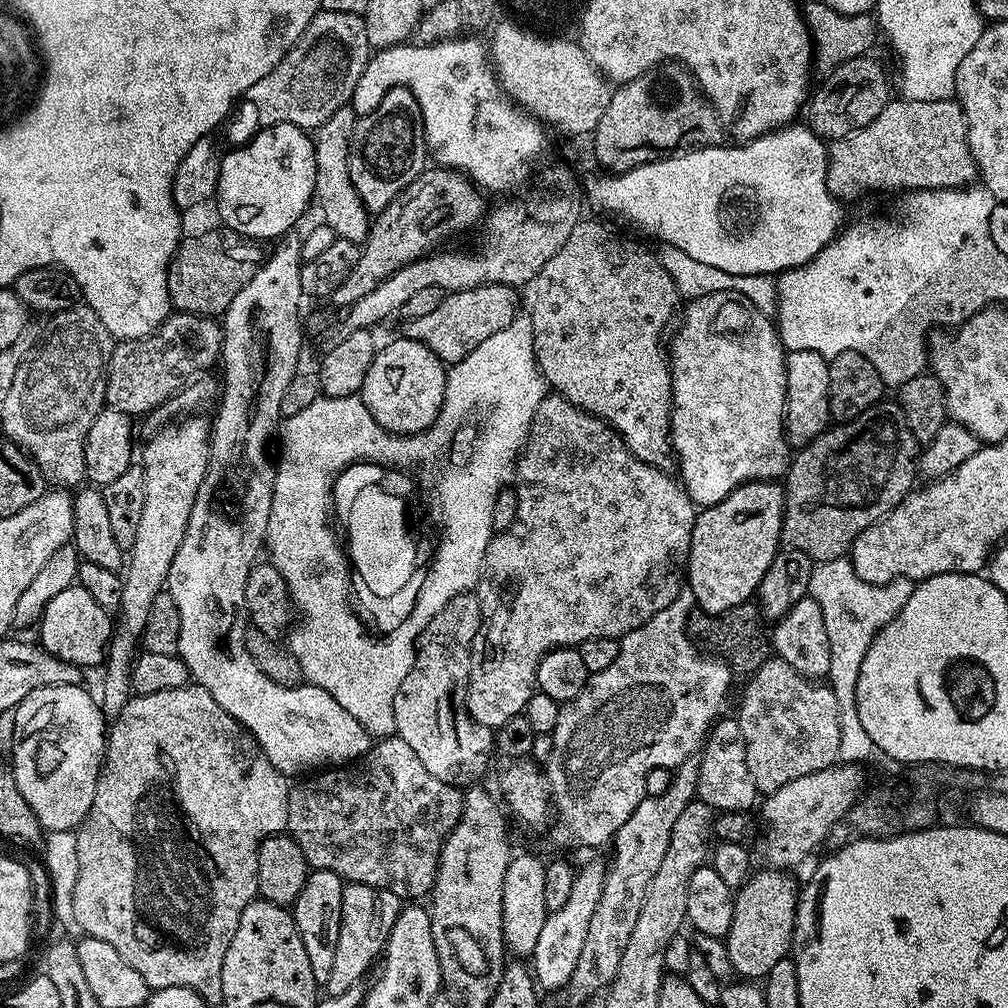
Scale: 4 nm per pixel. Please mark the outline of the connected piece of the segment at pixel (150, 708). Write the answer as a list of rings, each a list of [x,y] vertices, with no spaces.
[[[189,682],[178,690],[158,690],[158,694],[133,695],[122,708],[122,714],[111,723],[106,736],[104,763],[100,765],[98,786],[94,790],[94,802],[86,818],[75,829],[78,848],[78,878],[73,892],[73,916],[84,936],[102,938],[142,978],[149,989],[186,986],[197,992],[209,1005],[216,1006],[223,1001],[222,962],[226,962],[226,950],[238,930],[238,918],[250,901],[257,899],[258,886],[258,850],[266,838],[279,836],[288,826],[288,789],[289,777],[278,771],[266,758],[258,742],[241,726],[233,716],[226,714],[218,702],[200,684]]]

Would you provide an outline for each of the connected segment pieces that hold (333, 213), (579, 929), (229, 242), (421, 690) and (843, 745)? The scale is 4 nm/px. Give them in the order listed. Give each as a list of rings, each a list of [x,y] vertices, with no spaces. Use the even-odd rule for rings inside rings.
[[[350,106],[334,110],[326,122],[322,122],[314,130],[314,197],[315,207],[320,207],[319,219],[341,240],[349,240],[363,245],[368,238],[370,213],[362,198],[358,198],[358,190],[354,190],[354,182],[350,182],[350,146],[354,138],[357,122],[356,111]]]
[[[596,860],[590,861],[584,869],[581,867],[574,878],[574,890],[570,890],[569,901],[562,906],[562,910],[548,913],[542,926],[542,935],[538,937],[538,946],[534,946],[530,957],[537,989],[544,991],[545,988],[548,992],[555,988],[563,989],[574,974],[582,946],[586,946],[586,930],[590,930],[590,918],[594,918],[594,910],[598,910],[598,902],[602,898],[605,871],[605,865]]]
[[[216,226],[213,232],[181,239],[168,267],[168,299],[178,312],[219,317],[234,302],[234,294],[254,278],[263,265],[266,252],[257,241],[240,236],[230,228]]]
[[[474,594],[456,596],[449,604],[442,606],[434,618],[422,630],[416,646],[416,661],[406,674],[406,682],[394,698],[394,722],[396,735],[407,742],[414,750],[418,762],[447,784],[472,786],[484,776],[488,768],[488,759],[494,756],[493,729],[476,724],[468,712],[468,675],[472,665],[472,643],[480,632],[480,600]]]
[[[848,558],[825,560],[812,569],[808,590],[812,599],[818,602],[818,606],[822,606],[822,618],[826,621],[826,638],[830,638],[830,670],[826,683],[834,690],[834,698],[838,698],[838,757],[845,763],[857,764],[864,762],[868,755],[873,755],[870,734],[866,734],[858,718],[858,674],[862,670],[862,658],[866,658],[866,650],[870,650],[880,629],[899,614],[902,606],[906,606],[913,587],[913,581],[906,578],[892,580],[889,584],[867,584],[865,580],[858,578],[852,561]]]

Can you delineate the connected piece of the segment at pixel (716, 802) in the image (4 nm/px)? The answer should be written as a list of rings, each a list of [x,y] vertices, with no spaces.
[[[719,719],[712,726],[699,753],[700,769],[696,794],[703,804],[710,805],[717,813],[748,814],[753,811],[752,807],[757,807],[758,793],[754,786],[754,778],[750,778],[750,766],[746,766],[746,742],[742,738],[742,726],[739,719],[724,719]]]

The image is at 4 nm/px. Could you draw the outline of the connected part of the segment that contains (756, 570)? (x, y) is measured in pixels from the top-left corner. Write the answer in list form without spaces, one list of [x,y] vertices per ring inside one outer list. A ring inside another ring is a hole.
[[[749,480],[722,502],[697,511],[686,587],[694,594],[699,611],[725,612],[749,603],[759,593],[762,578],[781,547],[783,521],[784,489],[771,480]]]

